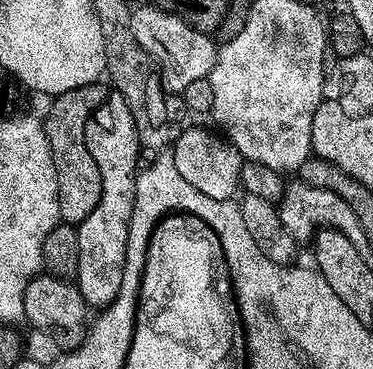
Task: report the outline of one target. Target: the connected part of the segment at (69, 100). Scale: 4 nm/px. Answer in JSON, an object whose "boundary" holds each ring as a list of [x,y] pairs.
{"boundary":[[[97,82],[78,86],[74,90],[66,90],[62,95],[55,97],[48,108],[48,117],[43,117],[44,133],[50,144],[50,154],[54,164],[54,174],[56,175],[56,185],[58,186],[58,210],[63,223],[79,226],[83,220],[90,218],[94,211],[94,206],[98,206],[98,198],[102,198],[102,174],[98,174],[98,166],[86,146],[86,122],[98,106],[102,106],[106,89],[103,83]]]}

